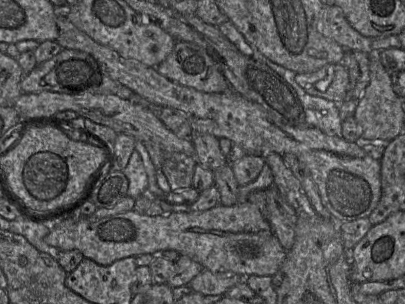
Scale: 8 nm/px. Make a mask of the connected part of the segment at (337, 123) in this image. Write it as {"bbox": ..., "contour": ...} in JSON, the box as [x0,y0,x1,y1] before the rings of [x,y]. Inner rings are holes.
{"bbox":[251,52,342,135],"contour":[[[255,52],[254,56],[251,57],[267,64],[293,87],[303,106],[306,124],[316,127],[328,135],[341,135],[342,120],[338,103],[308,94],[295,81],[295,72],[272,62],[265,56]]]}

